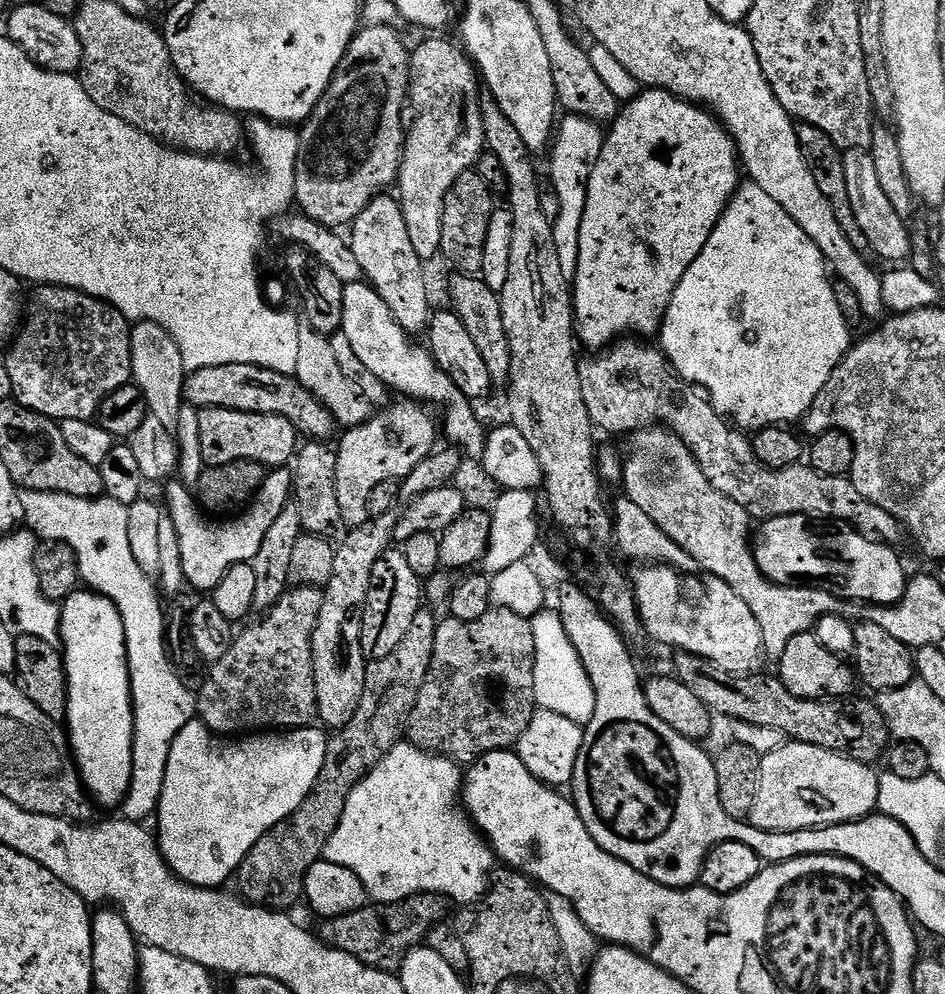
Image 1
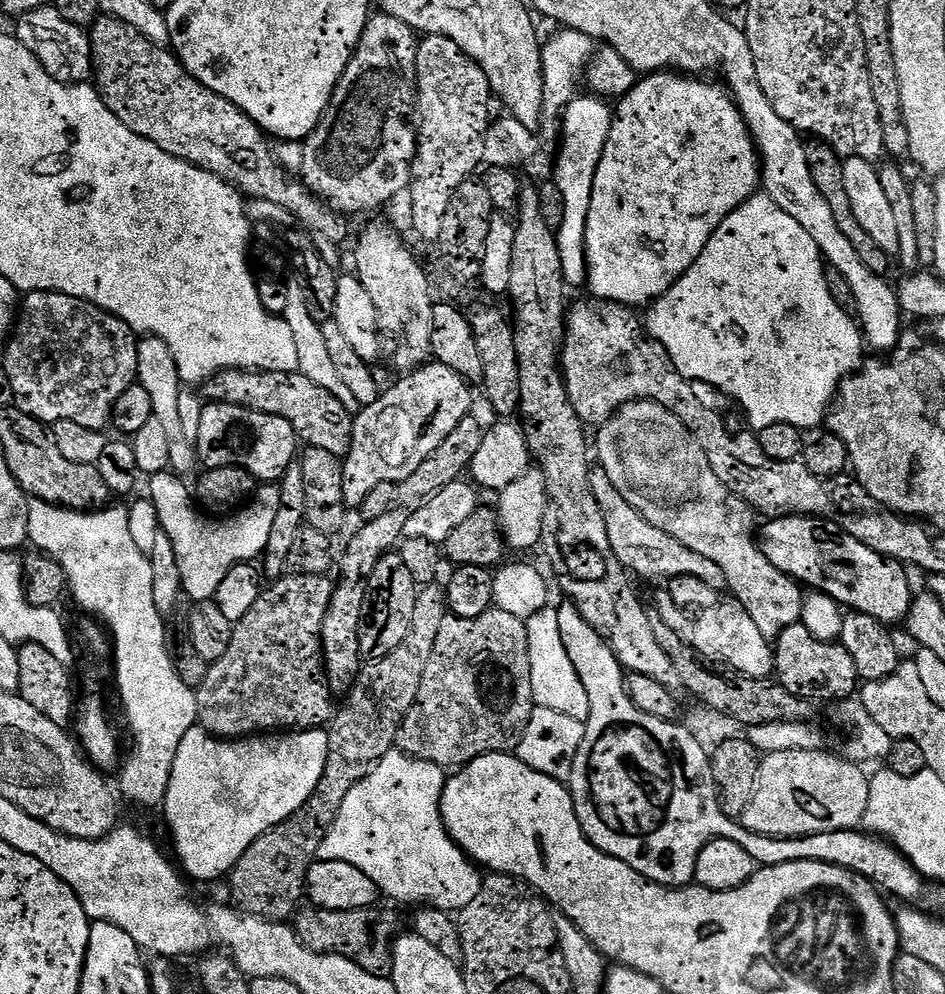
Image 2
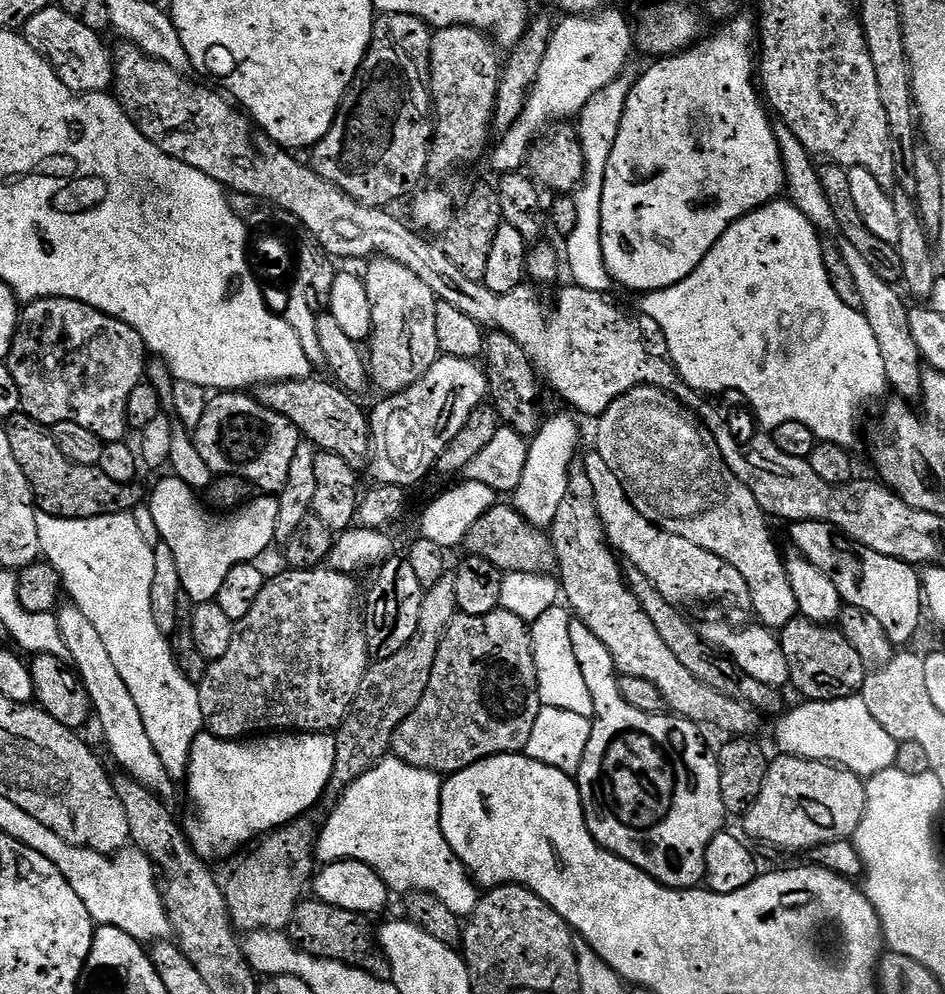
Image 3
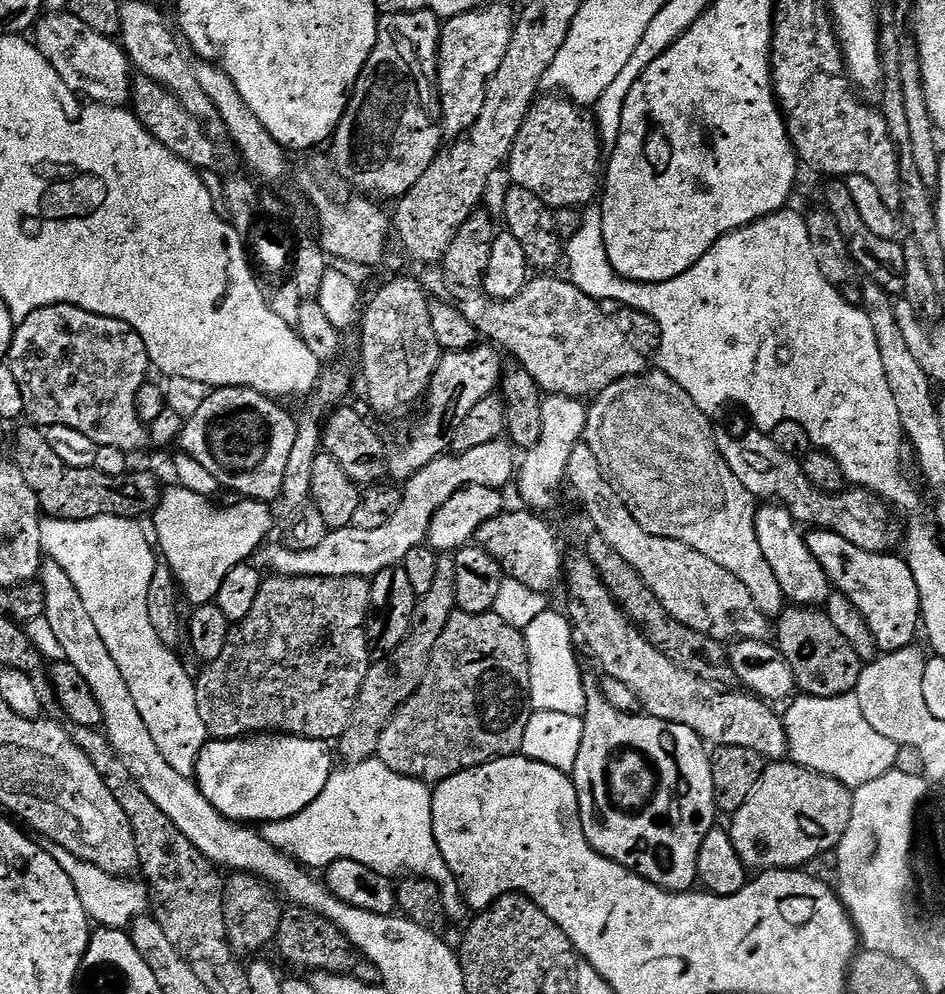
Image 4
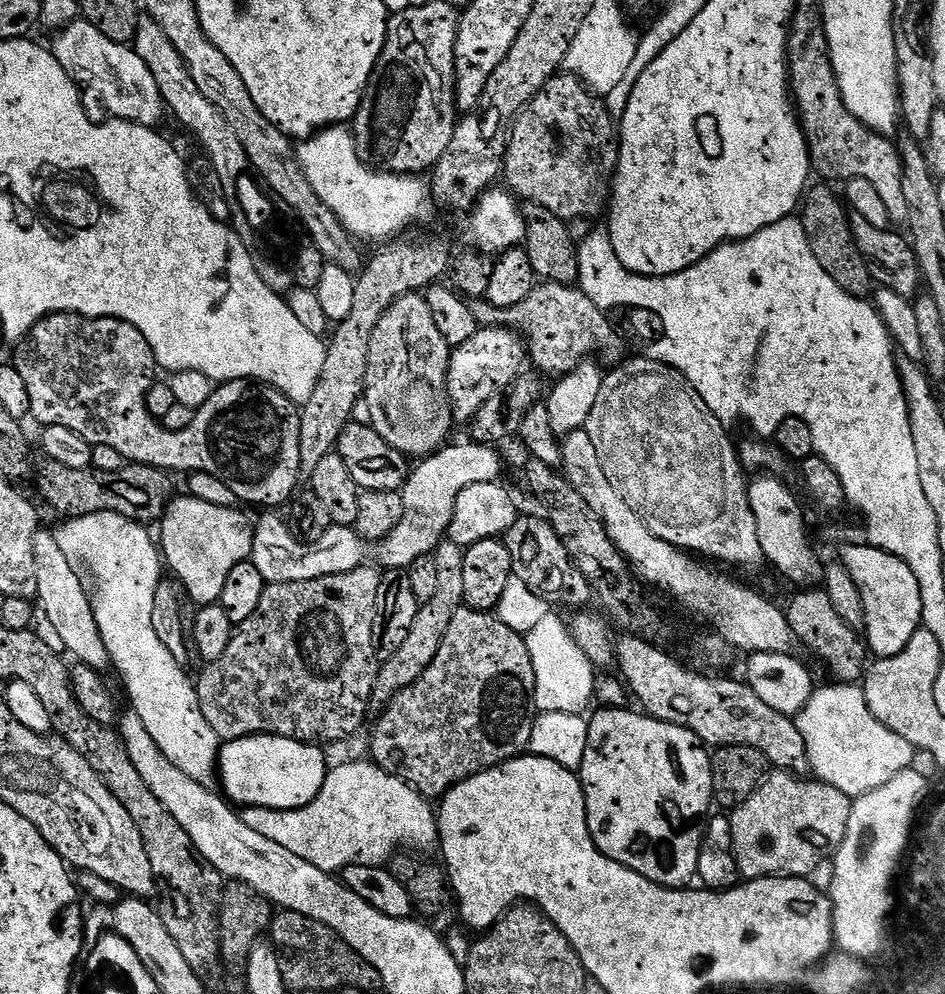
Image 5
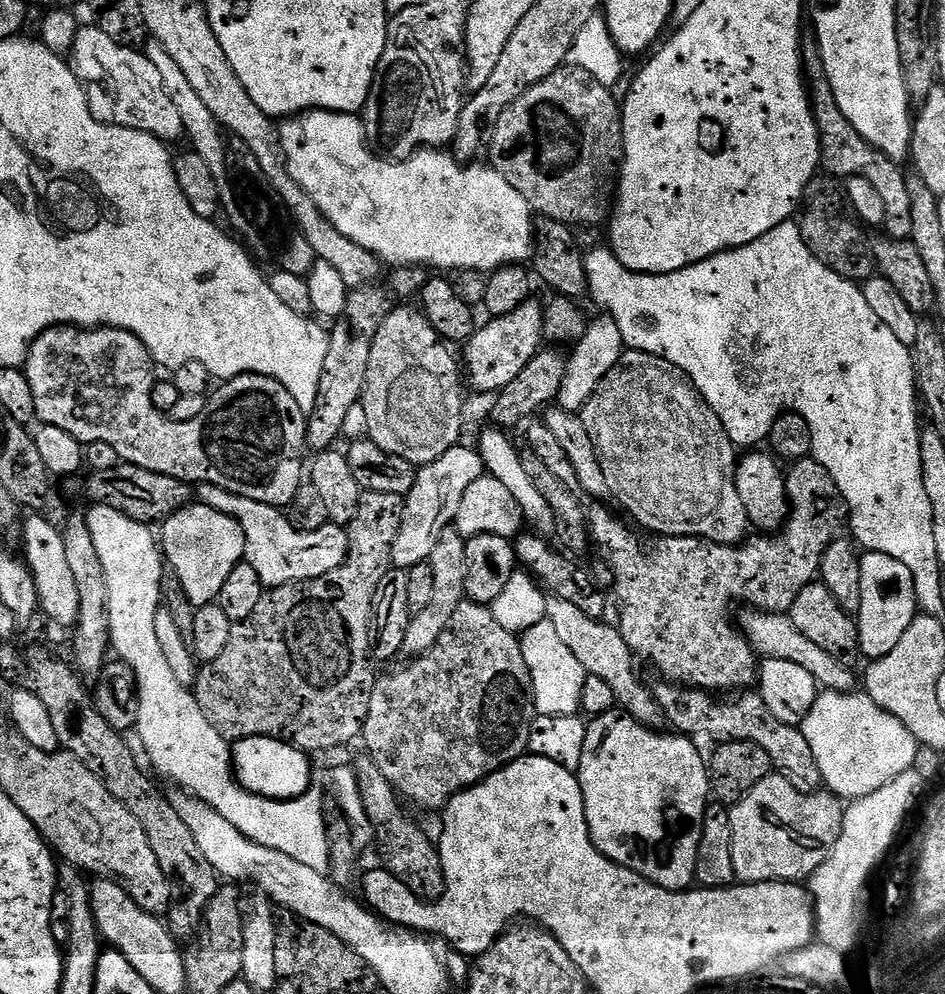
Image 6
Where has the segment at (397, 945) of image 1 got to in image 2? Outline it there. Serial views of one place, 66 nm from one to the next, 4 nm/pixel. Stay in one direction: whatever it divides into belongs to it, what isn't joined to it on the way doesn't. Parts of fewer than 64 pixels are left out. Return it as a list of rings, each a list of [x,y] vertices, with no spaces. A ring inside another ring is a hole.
[[[308,906],[308,909],[305,907],[295,917],[294,927],[300,940],[310,950],[318,954],[350,958],[350,962],[362,966],[362,970],[370,974],[391,977],[394,966],[392,946],[398,939],[396,916],[380,907],[373,906],[362,910],[326,910],[319,906]]]

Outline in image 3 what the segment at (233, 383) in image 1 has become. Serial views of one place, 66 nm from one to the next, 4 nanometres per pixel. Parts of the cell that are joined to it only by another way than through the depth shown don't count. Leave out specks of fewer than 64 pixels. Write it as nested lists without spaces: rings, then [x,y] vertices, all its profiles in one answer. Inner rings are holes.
[[[309,378],[306,380],[279,380],[273,384],[262,384],[255,389],[254,395],[263,406],[282,414],[295,426],[305,441],[315,445],[320,452],[338,454],[353,466],[369,459],[372,451],[372,425],[367,411],[363,412],[349,393],[335,383]]]

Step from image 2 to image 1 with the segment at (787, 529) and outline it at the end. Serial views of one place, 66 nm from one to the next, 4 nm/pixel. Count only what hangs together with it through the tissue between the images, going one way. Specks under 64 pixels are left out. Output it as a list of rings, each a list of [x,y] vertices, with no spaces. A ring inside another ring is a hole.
[[[774,516],[761,524],[764,525],[759,525],[754,536],[754,551],[768,580],[811,582],[841,600],[877,606],[899,603],[908,589],[910,576],[904,573],[897,549],[863,536],[843,522],[825,522],[810,516]]]

